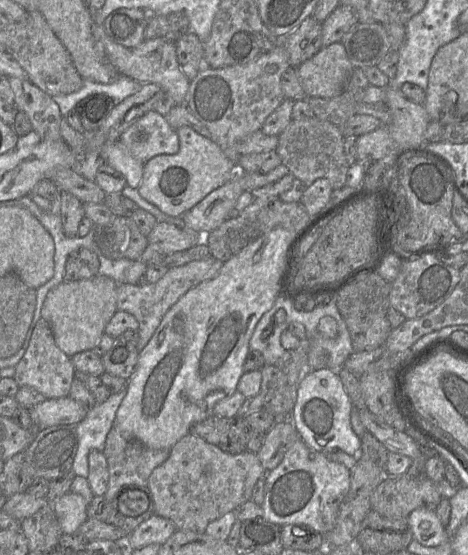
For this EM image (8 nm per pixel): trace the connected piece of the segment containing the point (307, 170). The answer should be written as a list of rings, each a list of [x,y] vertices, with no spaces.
[[[316,116],[292,119],[278,135],[276,153],[285,165],[306,187],[318,178],[329,180],[333,189],[346,185],[349,163],[344,152],[344,139],[340,127]]]

